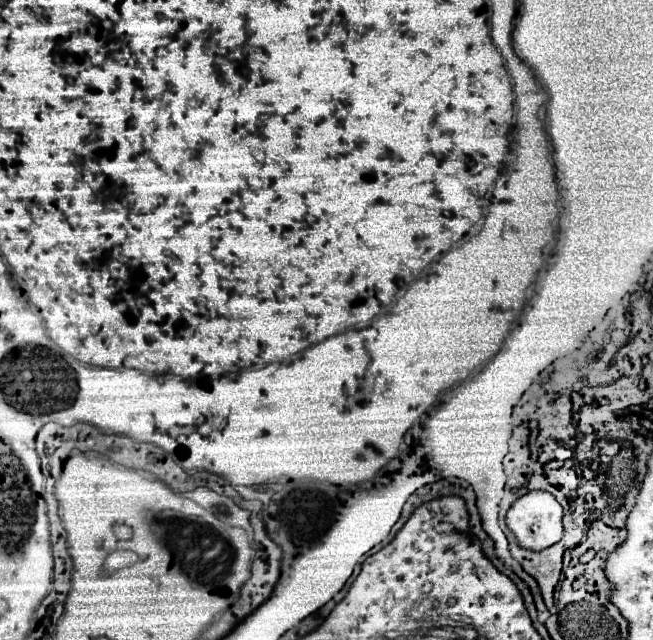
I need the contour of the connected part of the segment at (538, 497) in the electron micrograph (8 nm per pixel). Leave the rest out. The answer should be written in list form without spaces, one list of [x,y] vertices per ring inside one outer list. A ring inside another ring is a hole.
[[[530,491],[522,495],[508,511],[506,525],[514,533],[518,545],[530,551],[544,551],[562,539],[562,507],[548,491]]]

